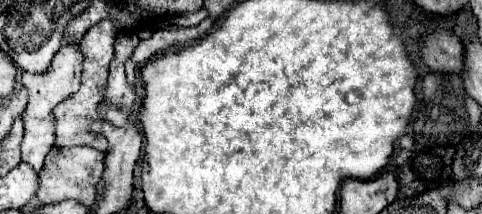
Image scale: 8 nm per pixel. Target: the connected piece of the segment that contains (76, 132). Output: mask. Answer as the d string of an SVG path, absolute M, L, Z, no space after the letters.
M102 20L98 24L94 24L88 34L84 34L80 48L84 54L84 68L82 68L82 76L80 76L80 90L76 94L72 94L70 98L62 100L54 110L54 122L56 122L56 146L92 146L100 152L108 150L108 140L98 134L88 130L88 122L90 122L90 114L96 114L96 106L104 96L106 90L106 78L108 78L108 64L114 56L114 38L116 38L116 26L112 20Z

